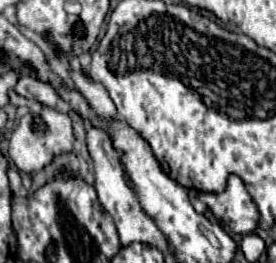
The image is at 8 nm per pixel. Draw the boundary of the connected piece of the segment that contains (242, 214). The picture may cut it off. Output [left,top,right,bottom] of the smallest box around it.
[200,175,258,235]

